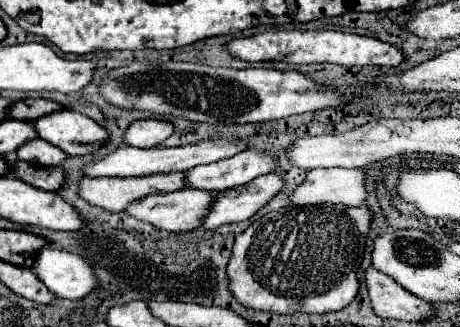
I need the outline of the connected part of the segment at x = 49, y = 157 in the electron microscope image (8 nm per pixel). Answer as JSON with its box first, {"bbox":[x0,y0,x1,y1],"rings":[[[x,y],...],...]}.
{"bbox":[16,138,66,166],"rings":[[[34,138],[26,144],[22,144],[22,148],[16,150],[16,156],[18,156],[18,160],[30,162],[30,164],[58,166],[66,158],[66,152],[62,152],[60,148],[52,146],[50,142],[42,140],[42,138]]]}

